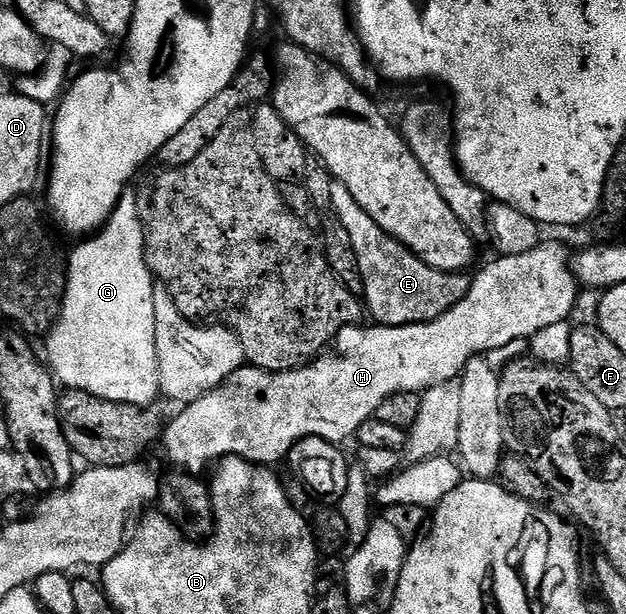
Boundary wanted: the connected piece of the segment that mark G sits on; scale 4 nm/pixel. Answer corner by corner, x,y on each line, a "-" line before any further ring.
124,195
117,203
112,217
95,234
81,239
67,257
68,289
64,305
55,326
46,337
46,364
53,377
65,389
89,392
103,400
136,404
140,408
155,405
160,396
158,358
154,338
154,277
144,257
144,223
140,221
137,197

